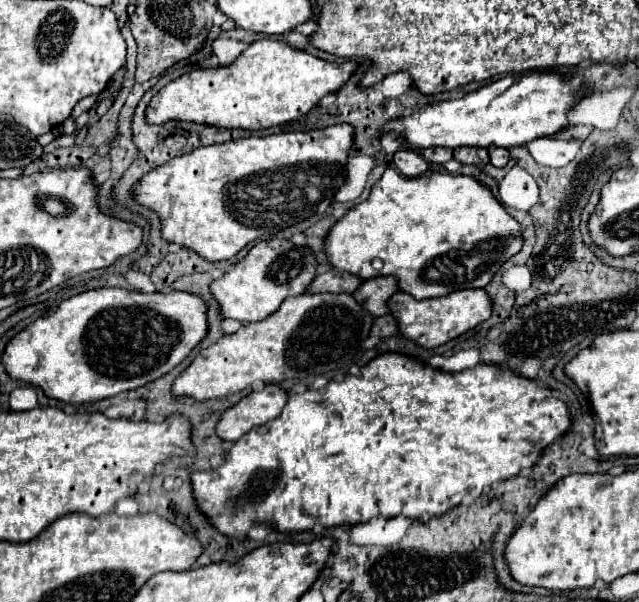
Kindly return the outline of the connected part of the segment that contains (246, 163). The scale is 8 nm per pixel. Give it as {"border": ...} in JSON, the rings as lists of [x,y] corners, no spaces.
{"border":[[[334,124],[322,130],[270,134],[264,138],[238,138],[216,146],[196,148],[152,170],[136,186],[136,200],[152,208],[162,220],[162,238],[182,244],[210,262],[234,258],[246,244],[272,238],[278,232],[324,214],[346,178],[346,160],[354,146],[354,126]]]}

